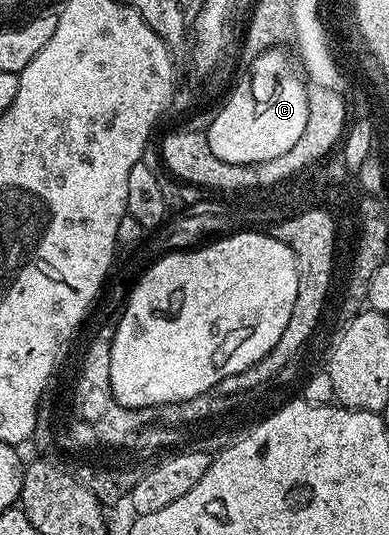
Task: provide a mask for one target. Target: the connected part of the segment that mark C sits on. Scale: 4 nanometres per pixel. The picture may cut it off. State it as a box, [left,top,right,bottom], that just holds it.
[207,47,309,163]

